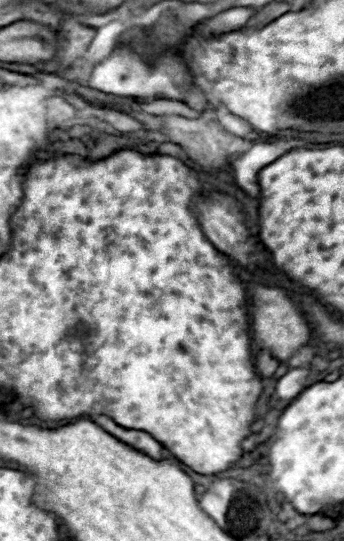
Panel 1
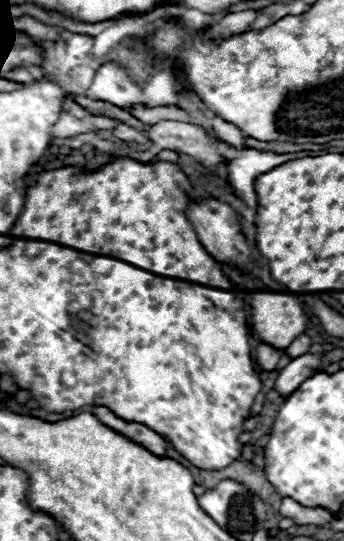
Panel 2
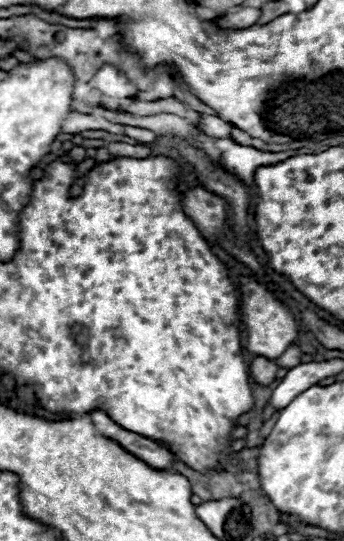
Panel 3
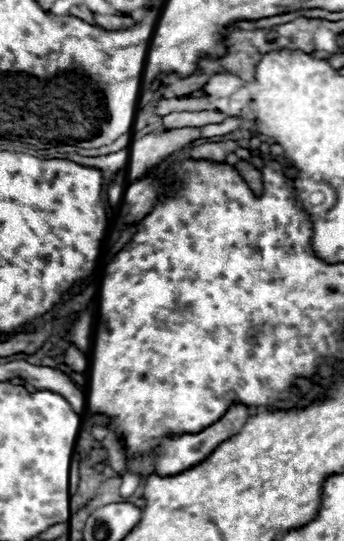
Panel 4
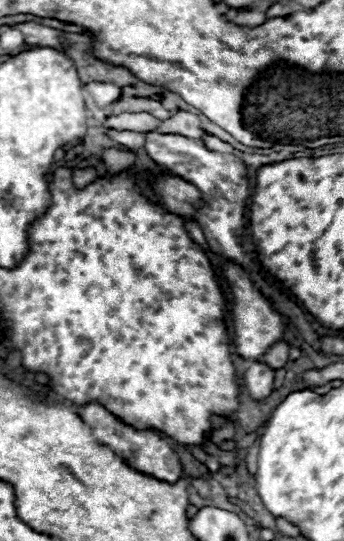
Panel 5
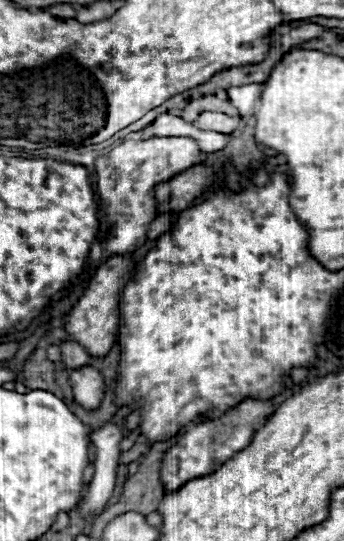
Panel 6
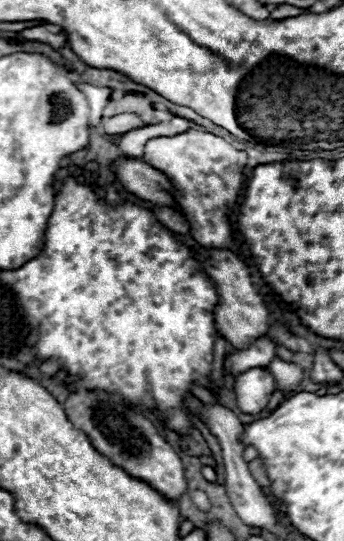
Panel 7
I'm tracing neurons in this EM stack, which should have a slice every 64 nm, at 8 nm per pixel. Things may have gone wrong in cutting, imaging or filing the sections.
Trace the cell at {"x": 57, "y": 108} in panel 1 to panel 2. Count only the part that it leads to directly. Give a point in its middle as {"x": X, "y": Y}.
{"x": 68, "y": 126}

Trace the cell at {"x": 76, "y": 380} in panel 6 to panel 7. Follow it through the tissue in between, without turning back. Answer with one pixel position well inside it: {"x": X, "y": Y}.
{"x": 255, "y": 388}

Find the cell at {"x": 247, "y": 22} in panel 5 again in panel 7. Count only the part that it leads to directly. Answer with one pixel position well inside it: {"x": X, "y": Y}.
{"x": 245, "y": 1}

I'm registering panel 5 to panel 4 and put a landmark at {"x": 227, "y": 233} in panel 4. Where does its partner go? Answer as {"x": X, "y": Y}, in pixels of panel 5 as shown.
{"x": 106, "y": 235}

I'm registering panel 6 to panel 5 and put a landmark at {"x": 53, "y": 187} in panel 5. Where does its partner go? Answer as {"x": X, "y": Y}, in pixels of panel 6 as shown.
{"x": 290, "y": 187}

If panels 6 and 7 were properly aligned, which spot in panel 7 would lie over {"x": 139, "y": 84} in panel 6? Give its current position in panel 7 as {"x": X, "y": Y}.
{"x": 204, "y": 84}

